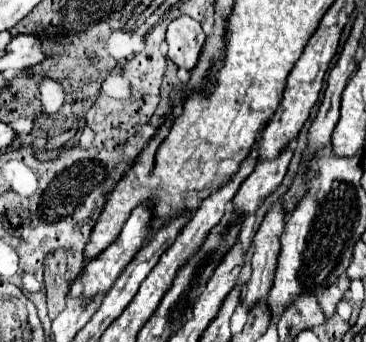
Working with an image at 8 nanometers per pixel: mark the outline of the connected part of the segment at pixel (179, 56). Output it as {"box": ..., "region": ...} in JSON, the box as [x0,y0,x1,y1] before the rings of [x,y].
{"box":[166,17,204,69],"region":[[[178,17],[168,25],[166,43],[168,43],[168,57],[184,69],[194,69],[204,45],[204,31],[198,21],[192,17]]]}

